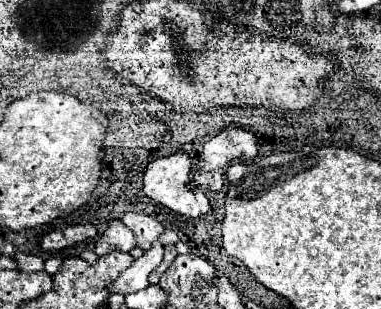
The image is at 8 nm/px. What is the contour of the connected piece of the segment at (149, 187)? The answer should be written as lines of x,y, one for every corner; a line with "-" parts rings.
175,152
167,158
159,158
159,160
149,162
145,168
145,174
143,174
143,190
149,198
167,206
169,210
183,214
183,216
197,218
197,216
203,216
211,206
209,206
209,198
205,196
203,190
199,188
189,189
189,172
191,172
189,164
191,162
189,162
189,156
185,152

